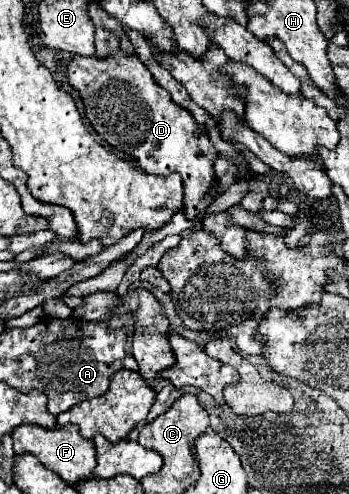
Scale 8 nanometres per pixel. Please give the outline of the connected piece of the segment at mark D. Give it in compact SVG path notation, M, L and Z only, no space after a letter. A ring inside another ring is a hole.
M121 50L109 58L75 56L69 62L67 78L81 94L91 126L107 144L137 158L141 170L147 174L181 174L187 218L195 218L211 204L203 194L213 186L213 160L217 158L217 150L209 142L205 126L197 124L185 108L171 100L169 92L155 82L137 56L127 56Z

